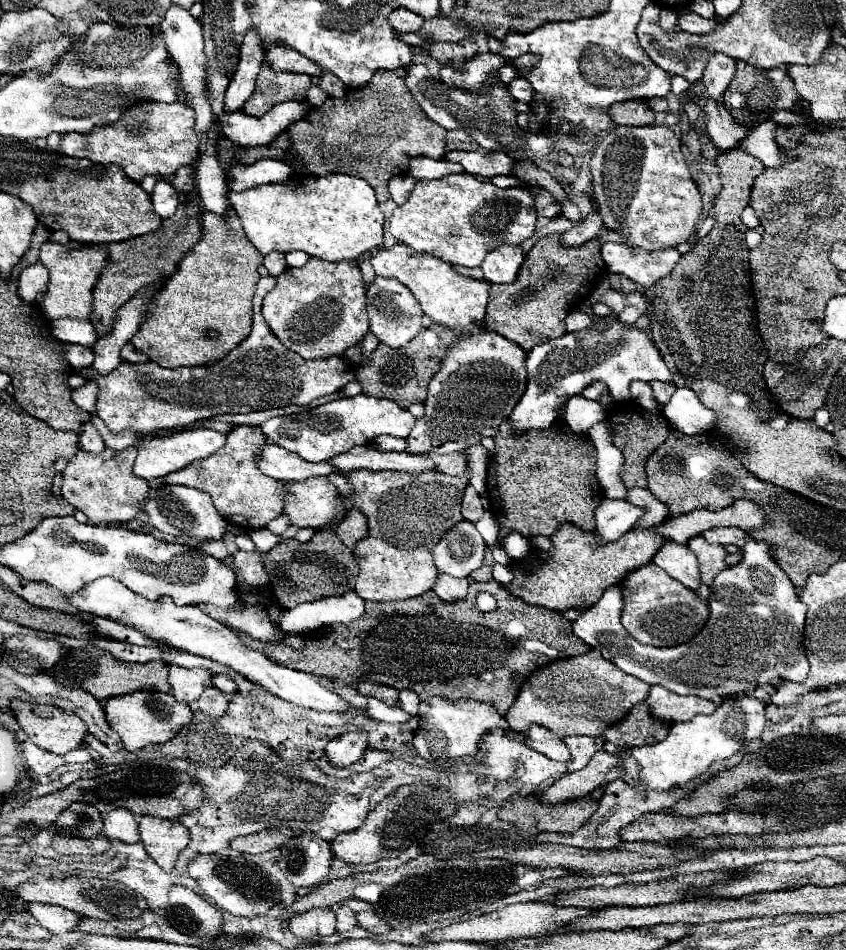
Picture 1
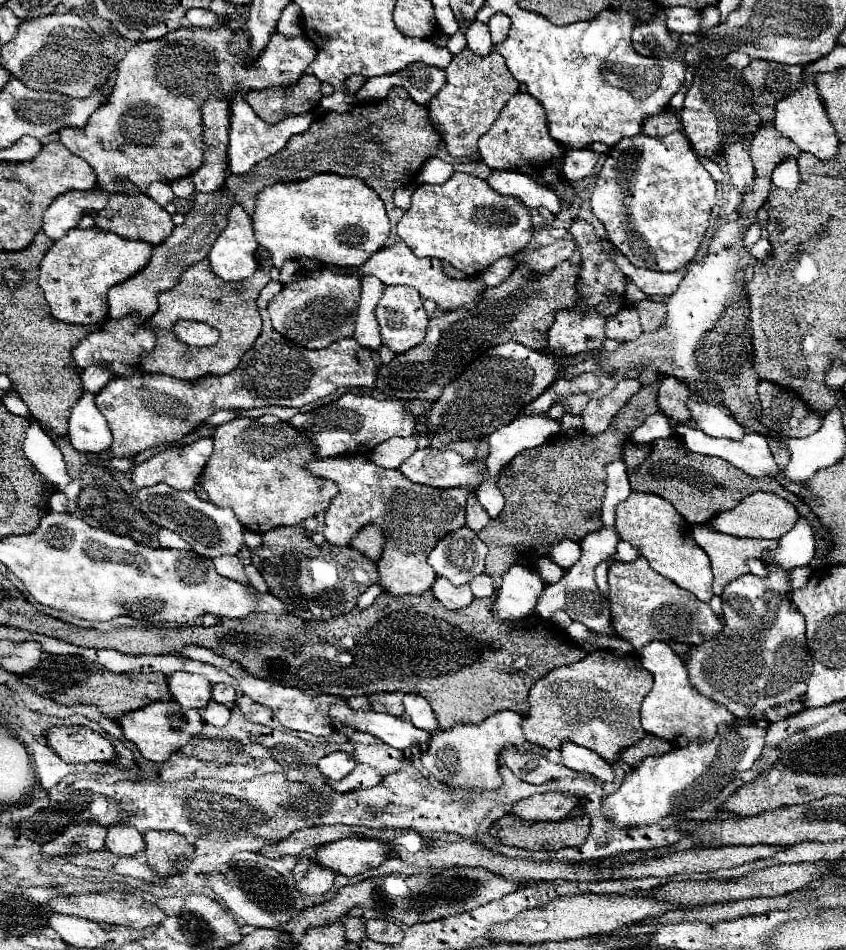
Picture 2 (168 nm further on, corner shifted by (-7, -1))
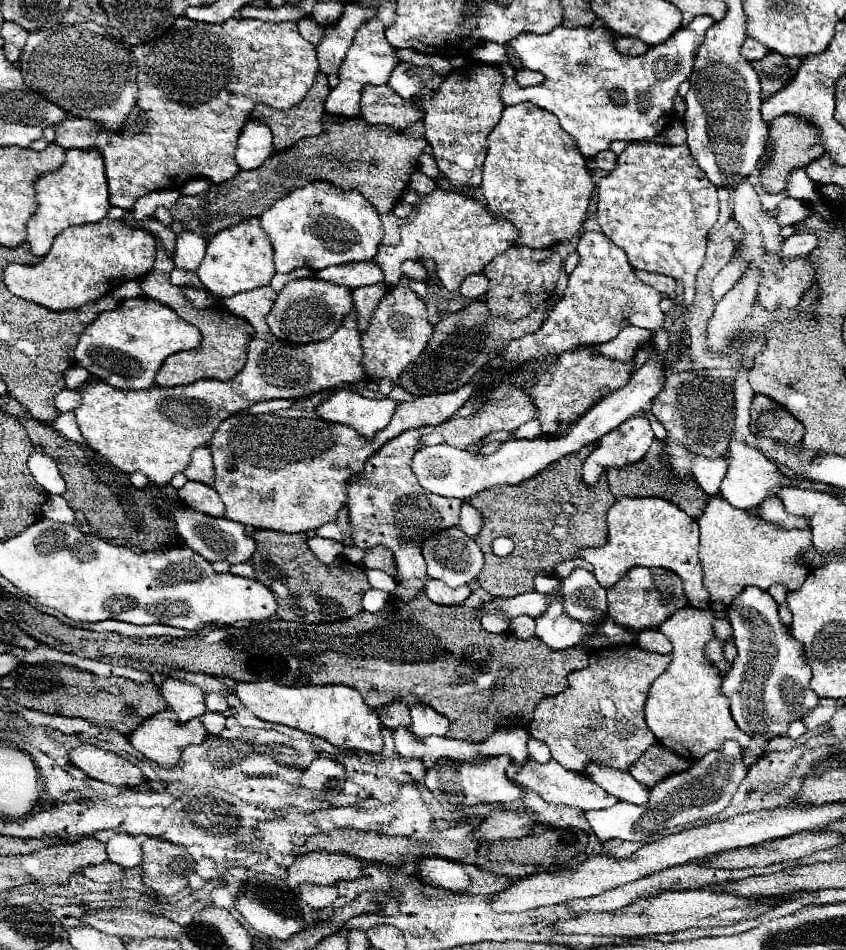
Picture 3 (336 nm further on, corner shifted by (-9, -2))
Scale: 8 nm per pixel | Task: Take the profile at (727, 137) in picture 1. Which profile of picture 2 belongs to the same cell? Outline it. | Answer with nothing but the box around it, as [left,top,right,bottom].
[727,143,753,195]

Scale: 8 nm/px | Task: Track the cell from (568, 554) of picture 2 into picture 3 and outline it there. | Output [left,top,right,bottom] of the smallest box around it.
[579,498,709,608]

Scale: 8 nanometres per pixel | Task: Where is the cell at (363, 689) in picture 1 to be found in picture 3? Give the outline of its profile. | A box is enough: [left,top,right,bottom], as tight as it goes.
[377,702,409,730]

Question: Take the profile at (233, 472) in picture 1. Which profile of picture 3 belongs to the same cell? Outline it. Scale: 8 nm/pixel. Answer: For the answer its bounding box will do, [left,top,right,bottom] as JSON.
[209,382,475,534]

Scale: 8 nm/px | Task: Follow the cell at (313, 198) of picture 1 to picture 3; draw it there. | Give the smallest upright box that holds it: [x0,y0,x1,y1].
[261,182,383,272]

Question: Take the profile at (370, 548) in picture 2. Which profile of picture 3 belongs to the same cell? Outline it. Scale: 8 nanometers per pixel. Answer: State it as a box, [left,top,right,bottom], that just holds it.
[363,546,395,576]

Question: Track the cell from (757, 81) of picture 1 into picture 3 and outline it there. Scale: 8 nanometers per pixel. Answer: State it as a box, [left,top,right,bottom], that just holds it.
[753,52,801,102]

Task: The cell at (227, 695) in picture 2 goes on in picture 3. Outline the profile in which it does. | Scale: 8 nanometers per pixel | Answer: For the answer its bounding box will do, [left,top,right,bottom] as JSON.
[205,692,229,714]

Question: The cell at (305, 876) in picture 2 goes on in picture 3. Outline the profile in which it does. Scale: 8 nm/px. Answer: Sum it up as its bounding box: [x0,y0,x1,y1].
[299,882,337,910]

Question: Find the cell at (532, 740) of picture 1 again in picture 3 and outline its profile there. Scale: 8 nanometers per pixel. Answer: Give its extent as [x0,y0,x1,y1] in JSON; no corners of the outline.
[585,762,647,804]

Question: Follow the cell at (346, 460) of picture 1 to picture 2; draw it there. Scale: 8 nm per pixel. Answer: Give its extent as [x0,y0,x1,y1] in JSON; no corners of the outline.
[401,447,489,491]

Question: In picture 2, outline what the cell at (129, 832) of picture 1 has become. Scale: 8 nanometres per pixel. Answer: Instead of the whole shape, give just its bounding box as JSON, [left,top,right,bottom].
[105,825,145,857]

